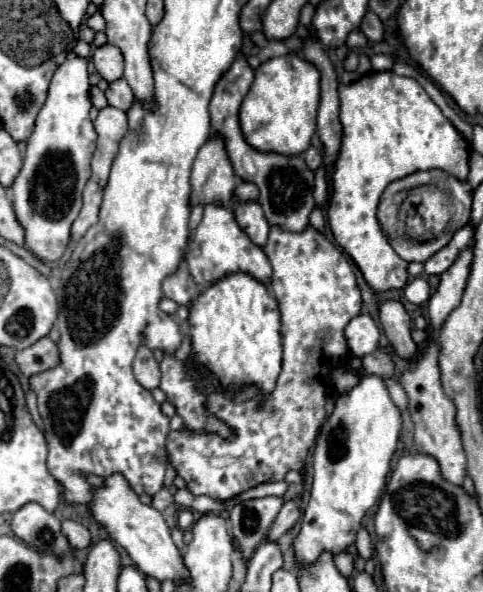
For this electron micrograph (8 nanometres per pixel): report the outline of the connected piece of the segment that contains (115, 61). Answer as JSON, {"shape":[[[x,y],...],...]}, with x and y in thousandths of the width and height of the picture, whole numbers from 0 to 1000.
{"shape":[[[219,74],[219,78],[211,78],[211,81],[199,81],[190,101],[195,101],[195,108],[199,108],[203,125],[207,125],[219,139],[236,139],[236,135],[253,132],[257,95],[253,95],[253,88],[248,88],[240,78]]]}

